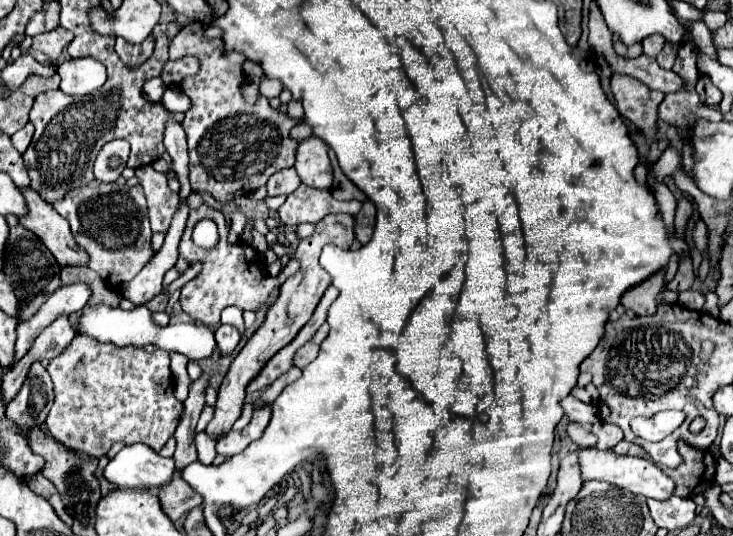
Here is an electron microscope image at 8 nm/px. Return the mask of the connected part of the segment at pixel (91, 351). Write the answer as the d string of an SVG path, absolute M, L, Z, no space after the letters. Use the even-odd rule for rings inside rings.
M76 336L72 350L48 364L48 374L54 382L54 404L46 428L56 440L74 450L100 458L114 442L142 442L158 452L176 430L182 402L172 394L174 380L168 352L148 356L140 348ZM68 354L72 354L72 364L68 364Z

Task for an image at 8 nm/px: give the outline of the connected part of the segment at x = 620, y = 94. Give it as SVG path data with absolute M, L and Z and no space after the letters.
M612 74L610 80L612 94L616 98L618 112L628 118L634 126L644 130L648 138L654 138L656 132L656 108L660 100L664 98L662 92L650 90L646 84L642 84L636 78L624 76L624 74Z

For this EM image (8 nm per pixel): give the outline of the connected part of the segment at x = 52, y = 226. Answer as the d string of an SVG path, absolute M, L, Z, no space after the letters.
M20 188L20 192L26 198L26 214L18 216L20 226L36 232L36 236L44 242L60 266L84 266L88 262L88 254L76 244L68 222L60 218L48 202L40 200L32 188Z

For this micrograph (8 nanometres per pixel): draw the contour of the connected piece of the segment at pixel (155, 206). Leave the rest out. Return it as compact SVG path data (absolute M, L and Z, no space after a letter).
M152 166L136 168L136 178L140 180L148 200L152 232L166 232L172 216L180 208L180 196L170 192L166 176L156 172Z

